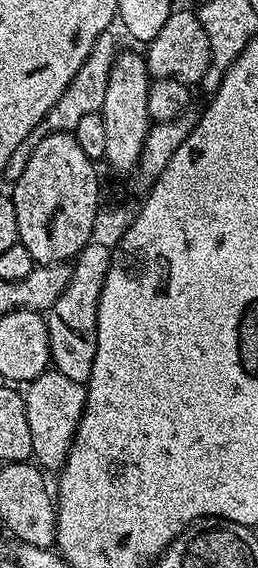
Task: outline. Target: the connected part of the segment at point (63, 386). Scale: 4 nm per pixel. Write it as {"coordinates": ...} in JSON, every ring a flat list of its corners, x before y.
{"coordinates":[[54,368,45,370,42,376,27,383,23,391,26,404,26,421,30,423,30,444,35,465,45,471,59,471,68,459,80,417,84,414,84,405,88,395,85,383,75,382,62,376]]}

